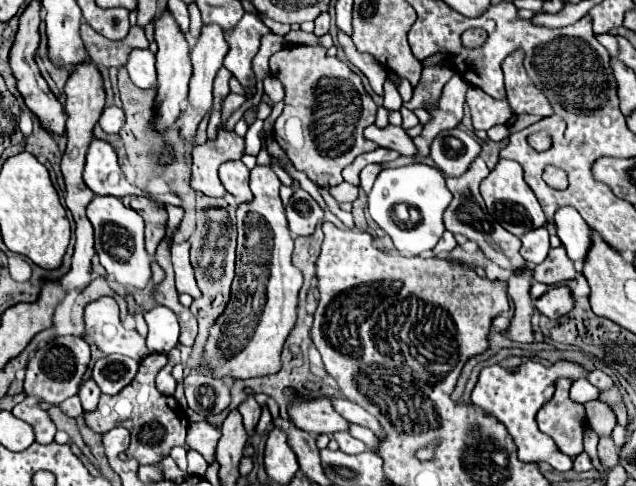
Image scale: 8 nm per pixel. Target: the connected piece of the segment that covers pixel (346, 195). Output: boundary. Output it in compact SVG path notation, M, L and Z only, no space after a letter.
M342 183L338 187L328 187L328 193L338 201L354 201L356 199L356 187L354 185L348 185L348 183Z

